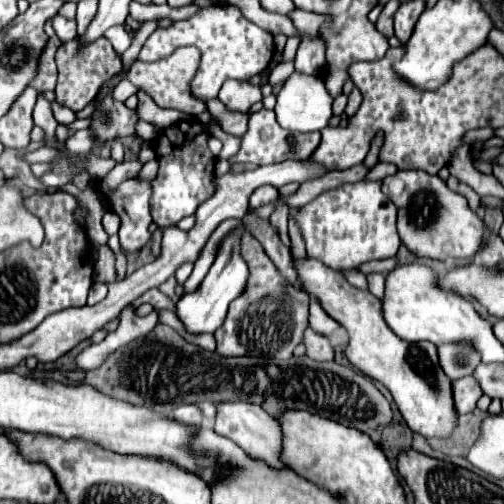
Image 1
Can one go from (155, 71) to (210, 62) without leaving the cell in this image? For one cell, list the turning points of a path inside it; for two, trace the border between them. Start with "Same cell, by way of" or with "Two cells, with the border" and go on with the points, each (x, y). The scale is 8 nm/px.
Two cells, with the border (138, 61), (154, 62), (170, 56), (177, 48), (197, 47), (200, 50), (200, 64), (196, 76), (191, 82), (191, 92), (197, 98), (207, 103)

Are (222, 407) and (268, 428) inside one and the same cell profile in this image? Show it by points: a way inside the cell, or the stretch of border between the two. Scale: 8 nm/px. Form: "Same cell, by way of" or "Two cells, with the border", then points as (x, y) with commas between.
Same cell, by way of (245, 416)

